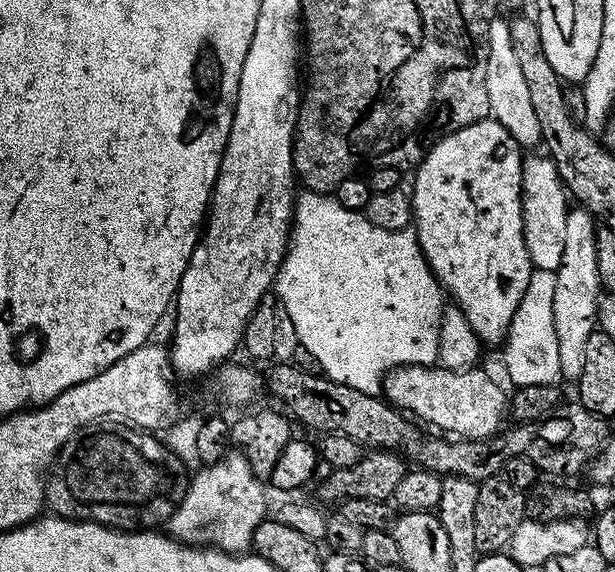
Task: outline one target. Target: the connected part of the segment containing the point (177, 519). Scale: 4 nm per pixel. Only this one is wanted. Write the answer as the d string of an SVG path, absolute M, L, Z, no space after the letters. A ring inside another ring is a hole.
M230 451L225 457L211 465L202 465L199 473L189 478L186 494L171 512L170 518L164 523L164 529L176 541L183 541L185 545L199 547L213 547L224 553L242 555L254 544L254 532L262 521L267 520L266 489L267 486L248 467L248 459L244 454Z

